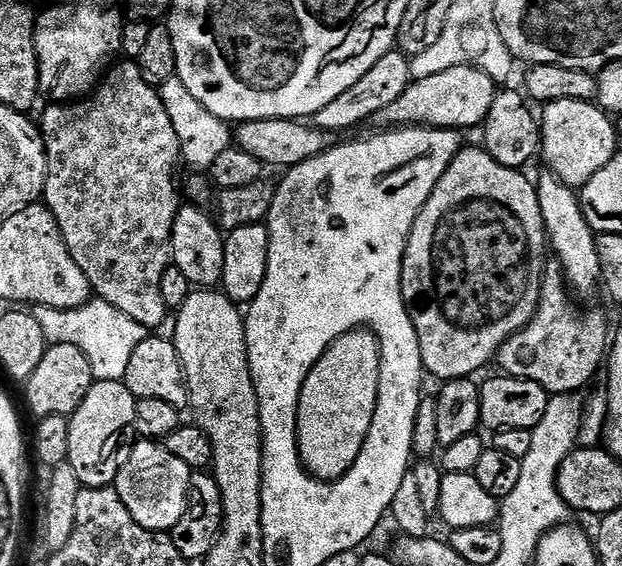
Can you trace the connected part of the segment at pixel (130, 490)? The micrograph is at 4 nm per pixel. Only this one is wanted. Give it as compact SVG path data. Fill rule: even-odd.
M140 439L129 448L114 487L122 503L126 503L126 511L134 515L139 525L156 533L168 533L186 511L193 472L186 463L182 463L182 459L170 455L163 444Z

